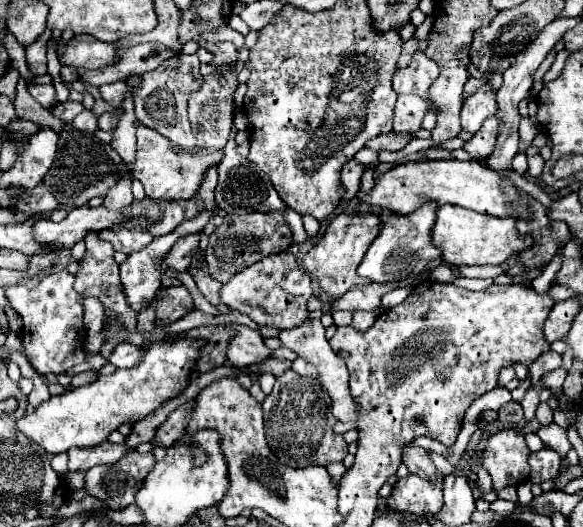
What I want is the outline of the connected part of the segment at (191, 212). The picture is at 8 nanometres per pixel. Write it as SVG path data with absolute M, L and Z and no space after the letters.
M198 197L191 198L184 201L185 217L186 219L192 219L204 211L204 203L198 199Z

